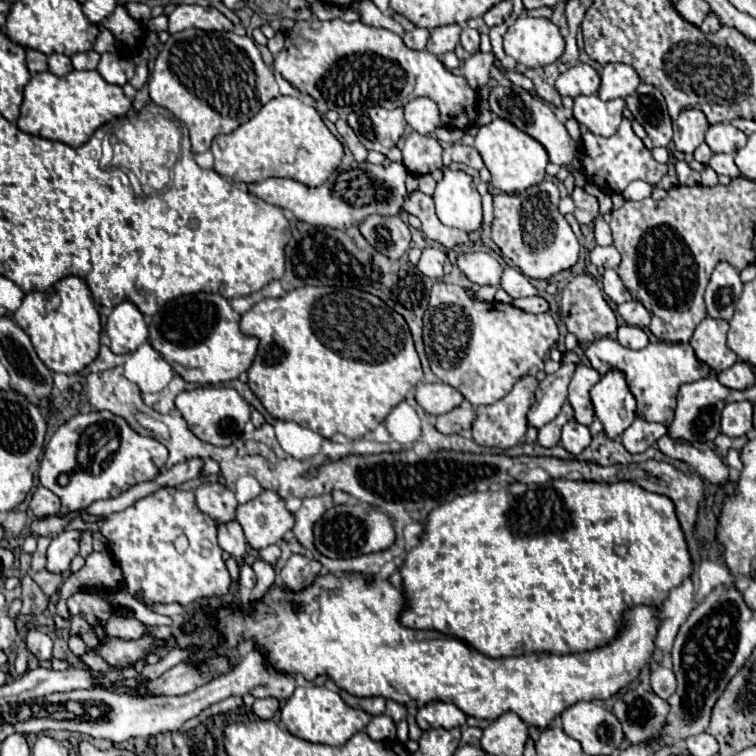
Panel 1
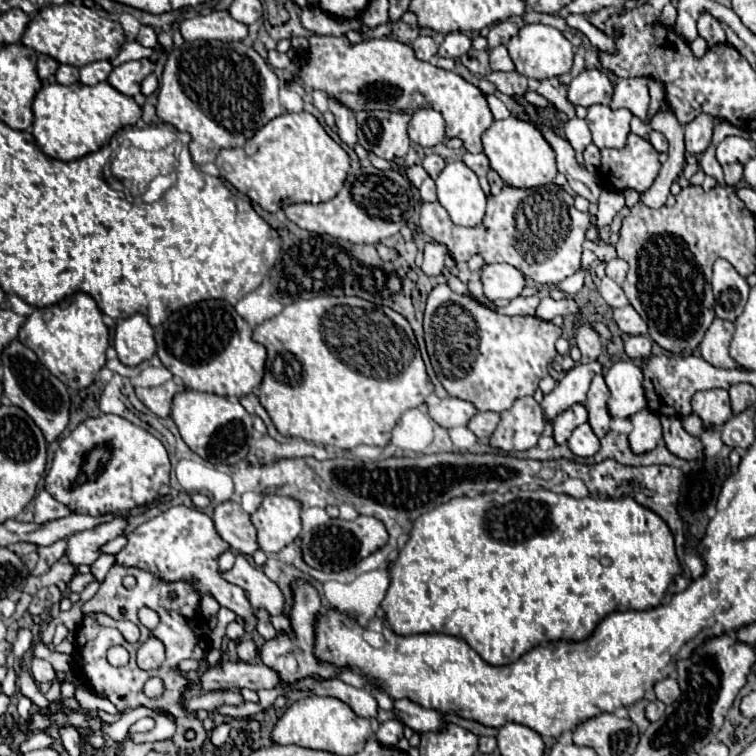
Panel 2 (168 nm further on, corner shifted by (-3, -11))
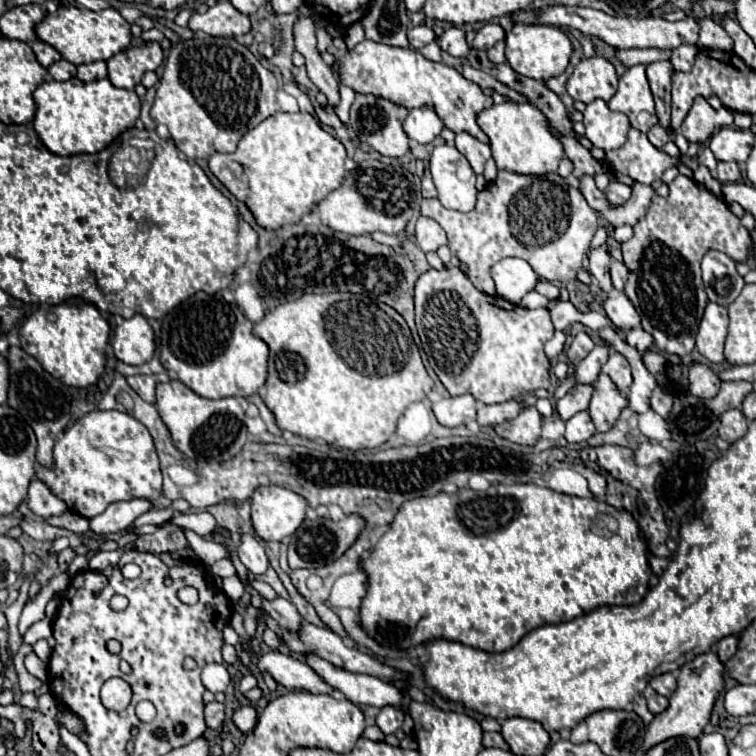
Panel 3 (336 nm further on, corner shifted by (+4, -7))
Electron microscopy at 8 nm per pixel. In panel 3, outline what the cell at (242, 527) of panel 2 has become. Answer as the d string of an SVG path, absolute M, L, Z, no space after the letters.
M242 535L242 545L238 547L238 557L246 565L246 569L254 575L262 575L268 569L268 557L264 553L264 547L252 535Z

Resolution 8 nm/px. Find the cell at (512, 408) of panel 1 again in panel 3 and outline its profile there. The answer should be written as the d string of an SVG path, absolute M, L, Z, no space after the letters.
M528 403L522 413L512 419L512 421L504 421L500 425L496 425L496 433L512 443L520 443L520 445L536 445L536 441L540 439L540 425L542 425L542 417L536 411L536 407L532 403Z

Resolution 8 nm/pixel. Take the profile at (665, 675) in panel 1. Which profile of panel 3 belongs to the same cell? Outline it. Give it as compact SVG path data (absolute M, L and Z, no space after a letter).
M664 673L664 675L658 675L650 681L650 687L660 693L660 695L666 695L670 697L672 691L676 691L676 677L672 673Z

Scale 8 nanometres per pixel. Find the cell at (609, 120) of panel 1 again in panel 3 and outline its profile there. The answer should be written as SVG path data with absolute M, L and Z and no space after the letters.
M594 99L590 105L586 105L584 125L586 137L592 141L592 145L604 151L622 147L626 141L626 133L630 129L628 117L624 113L610 111L606 101L602 99Z

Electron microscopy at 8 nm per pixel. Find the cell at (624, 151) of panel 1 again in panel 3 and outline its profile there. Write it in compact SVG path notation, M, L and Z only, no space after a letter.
M630 129L628 141L620 149L606 153L606 163L638 183L652 185L668 167L676 165L678 159L656 149L644 133Z

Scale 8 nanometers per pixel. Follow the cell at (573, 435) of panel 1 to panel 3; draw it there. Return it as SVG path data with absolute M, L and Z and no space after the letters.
M580 411L576 413L572 419L566 421L566 441L568 443L584 443L586 439L590 439L594 435L594 423L588 415L588 411Z

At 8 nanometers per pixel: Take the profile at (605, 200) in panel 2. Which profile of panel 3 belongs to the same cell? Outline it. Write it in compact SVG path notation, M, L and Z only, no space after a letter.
M610 181L610 185L606 187L606 197L612 205L622 205L630 199L630 193L632 193L632 187L630 185L624 185L624 183L618 183L618 181Z

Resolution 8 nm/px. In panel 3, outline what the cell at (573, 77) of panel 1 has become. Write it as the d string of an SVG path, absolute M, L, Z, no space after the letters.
M604 57L582 59L570 75L566 89L574 101L590 103L594 99L610 101L618 87L618 75L610 61Z

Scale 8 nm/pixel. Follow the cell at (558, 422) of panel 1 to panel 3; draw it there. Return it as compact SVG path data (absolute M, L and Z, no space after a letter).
M576 383L562 399L558 399L556 411L558 411L558 415L566 421L566 419L570 419L572 415L576 415L578 411L588 409L590 397L592 397L592 385Z

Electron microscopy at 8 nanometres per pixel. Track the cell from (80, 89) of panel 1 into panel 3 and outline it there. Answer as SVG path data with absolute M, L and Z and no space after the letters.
M76 77L68 81L46 81L36 93L34 129L42 143L56 155L98 153L120 133L132 129L140 117L140 99L130 89L118 89L108 79L84 83Z

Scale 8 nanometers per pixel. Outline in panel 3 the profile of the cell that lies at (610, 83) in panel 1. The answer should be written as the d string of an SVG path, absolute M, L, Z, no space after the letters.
M634 65L620 77L618 91L608 101L608 107L624 113L630 119L630 125L642 133L648 133L650 127L658 123L644 65Z

